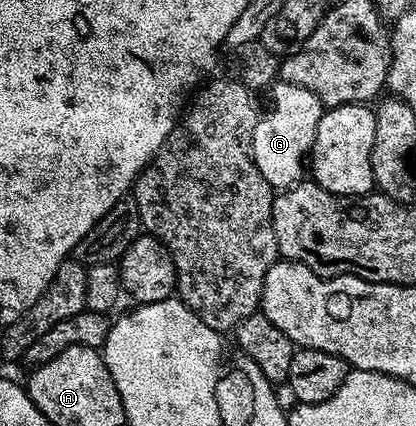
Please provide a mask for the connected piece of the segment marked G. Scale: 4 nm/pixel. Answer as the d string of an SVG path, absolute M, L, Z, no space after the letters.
M281 80L269 87L269 94L270 111L267 114L265 111L259 117L250 152L254 155L254 163L260 176L264 176L264 180L268 180L275 191L281 192L303 181L302 169L307 169L308 155L314 148L316 128L322 119L324 107L315 94L308 92L308 88L300 88Z

